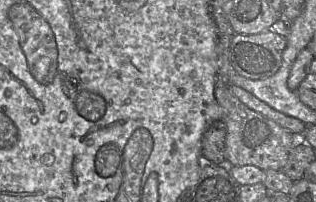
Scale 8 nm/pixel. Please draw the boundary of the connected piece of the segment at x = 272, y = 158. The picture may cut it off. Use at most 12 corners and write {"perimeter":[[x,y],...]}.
{"perimeter":[[216,84],[228,166],[282,170],[298,138]]}

